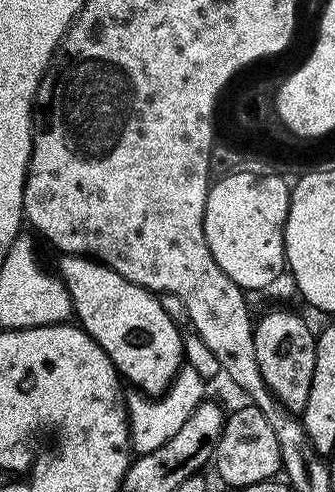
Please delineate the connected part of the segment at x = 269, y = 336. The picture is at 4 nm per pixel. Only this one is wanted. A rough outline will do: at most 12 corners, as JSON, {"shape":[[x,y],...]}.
{"shape":[[275,309],[254,324],[264,386],[294,412],[308,403],[316,341]]}

